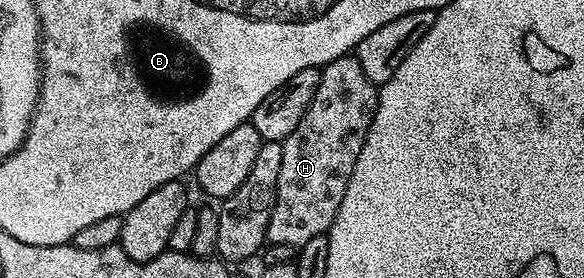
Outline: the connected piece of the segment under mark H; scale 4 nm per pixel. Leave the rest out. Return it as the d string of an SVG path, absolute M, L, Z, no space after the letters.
M354 54L323 65L309 110L282 141L281 174L277 177L275 205L267 227L270 243L298 246L330 229L341 198L345 198L353 166L357 166L361 146L365 146L378 101L379 88L365 78L365 70L361 70L361 62Z

